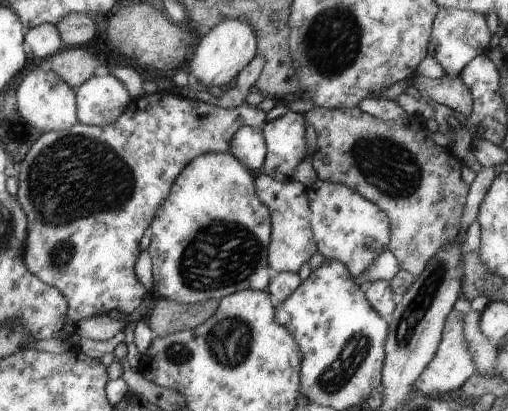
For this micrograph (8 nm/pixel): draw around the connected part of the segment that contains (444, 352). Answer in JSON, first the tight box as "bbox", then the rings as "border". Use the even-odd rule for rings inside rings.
{"bbox":[415,310,476,395],"border":[[[458,310],[451,311],[448,321],[445,322],[443,338],[435,357],[429,362],[427,369],[416,379],[415,392],[425,395],[447,393],[459,389],[476,373],[476,362],[472,352],[469,351],[468,342],[464,334],[463,313]]]}

